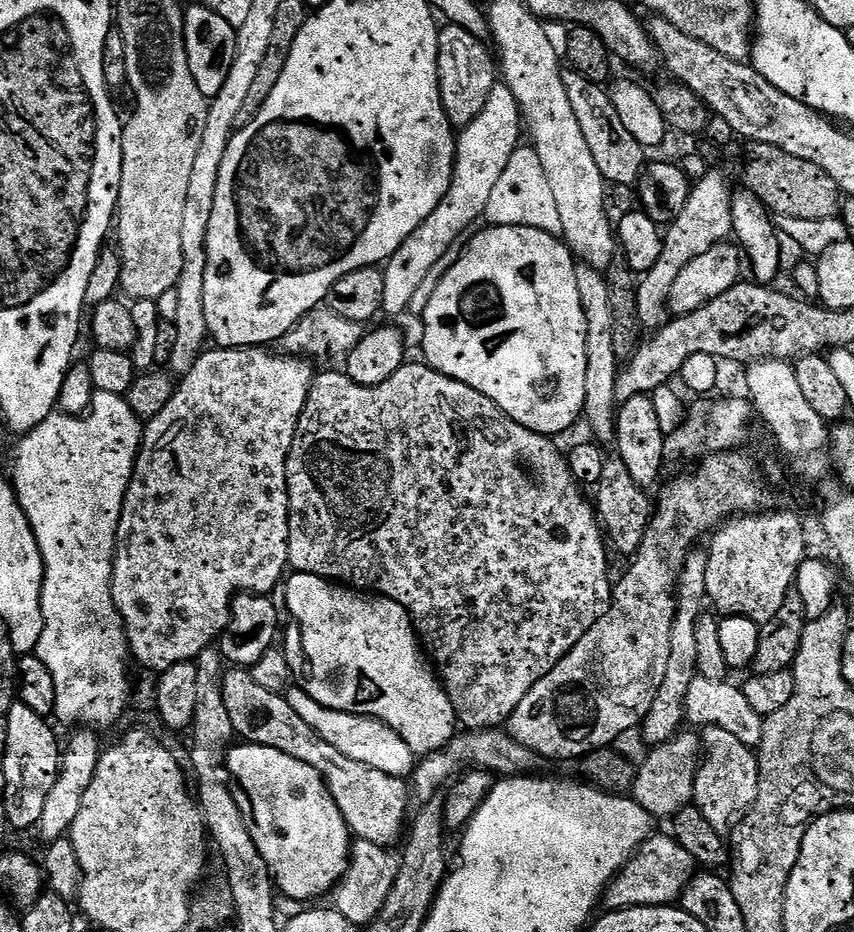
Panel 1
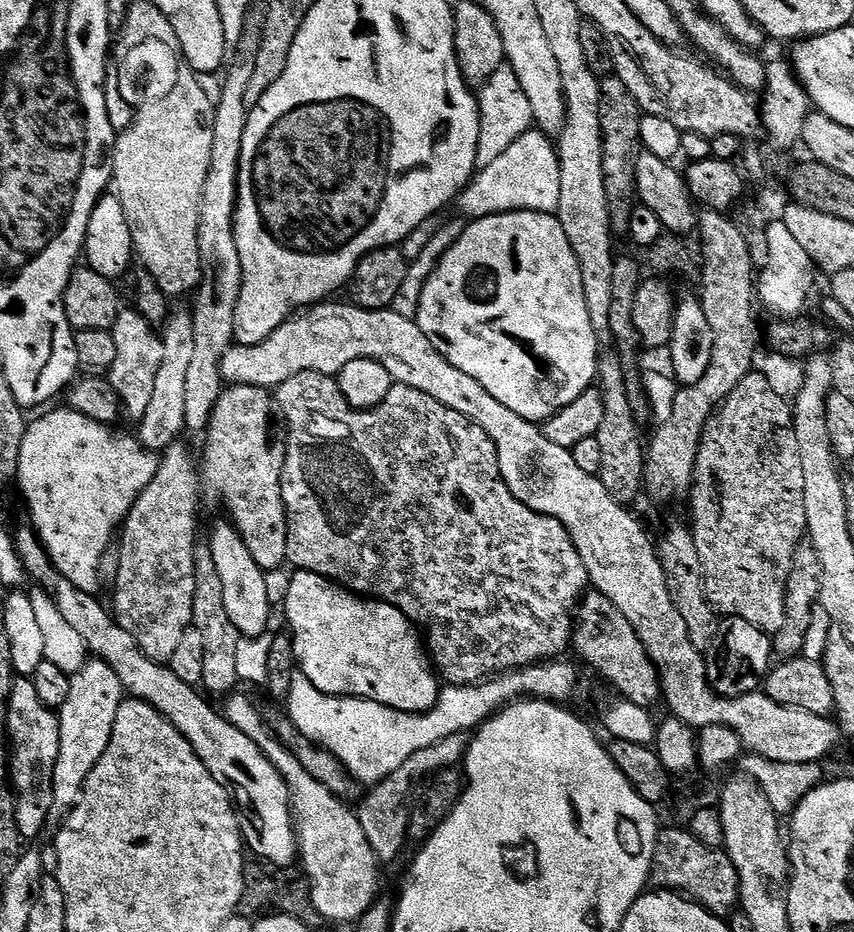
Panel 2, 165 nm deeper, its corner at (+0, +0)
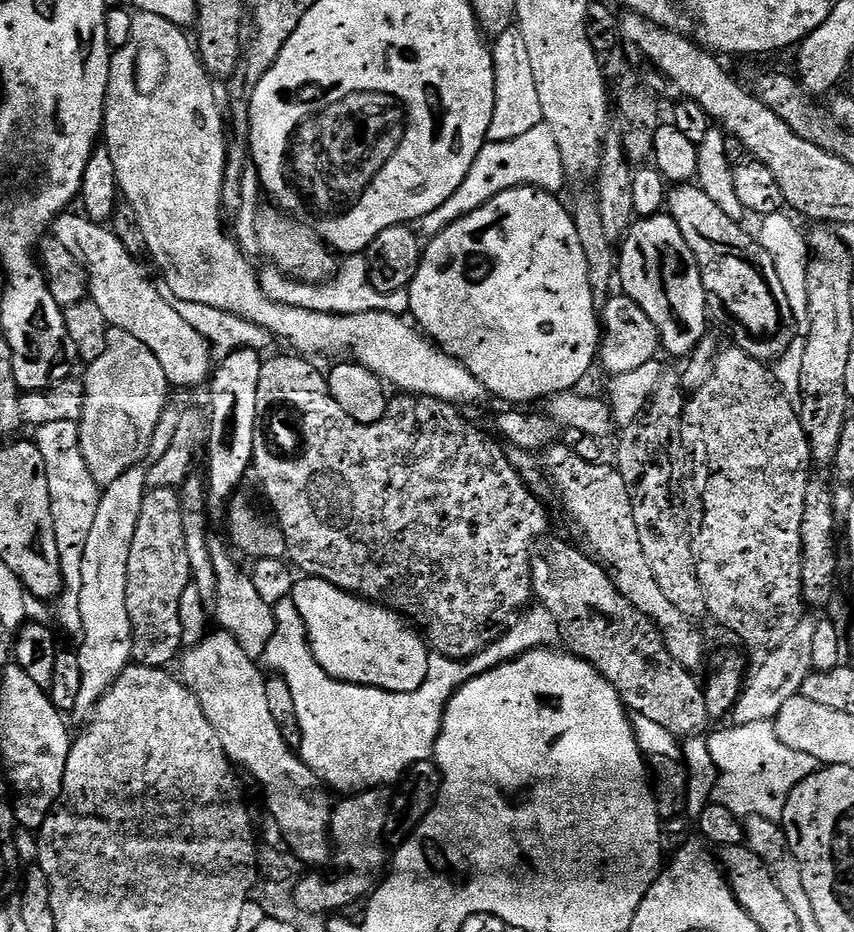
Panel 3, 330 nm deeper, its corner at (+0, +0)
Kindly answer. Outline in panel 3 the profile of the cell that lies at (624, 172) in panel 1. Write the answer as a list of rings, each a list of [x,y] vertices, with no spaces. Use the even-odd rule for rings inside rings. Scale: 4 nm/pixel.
[[[677,183],[667,193],[666,212],[682,230],[682,238],[686,238],[686,246],[700,267],[711,311],[717,312],[732,331],[735,347],[755,360],[779,360],[791,346],[796,328],[789,299],[767,249],[695,183]]]

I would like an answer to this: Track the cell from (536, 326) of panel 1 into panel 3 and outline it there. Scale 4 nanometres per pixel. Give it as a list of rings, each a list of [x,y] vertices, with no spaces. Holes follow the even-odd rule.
[[[515,188],[490,198],[486,206],[474,210],[474,214],[466,214],[466,218],[446,226],[446,230],[427,241],[420,258],[418,274],[414,274],[411,284],[407,287],[410,296],[409,313],[420,331],[454,357],[459,364],[466,366],[466,370],[470,370],[470,374],[474,374],[474,378],[482,382],[485,393],[492,395],[493,392],[494,395],[509,400],[512,403],[509,405],[512,406],[528,406],[531,405],[528,404],[531,400],[544,402],[557,396],[559,392],[573,391],[577,387],[576,383],[591,370],[592,364],[594,368],[598,360],[602,335],[598,296],[590,290],[590,278],[586,274],[586,254],[582,250],[582,242],[578,242],[578,230],[572,221],[572,213],[556,200],[559,199],[553,193],[543,192],[541,188]]]

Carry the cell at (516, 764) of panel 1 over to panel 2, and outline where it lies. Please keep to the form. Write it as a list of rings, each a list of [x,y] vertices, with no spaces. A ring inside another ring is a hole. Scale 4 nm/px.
[[[468,732],[450,734],[450,738],[442,738],[442,742],[434,742],[434,746],[426,746],[426,750],[410,754],[410,758],[406,758],[406,762],[402,762],[402,766],[398,766],[394,774],[367,789],[368,797],[361,802],[360,808],[358,807],[358,815],[366,838],[380,862],[399,858],[400,851],[404,848],[404,840],[409,839],[408,814],[414,793],[421,787],[422,782],[427,781],[435,772],[440,772],[443,768],[456,768],[468,751],[469,739]]]

